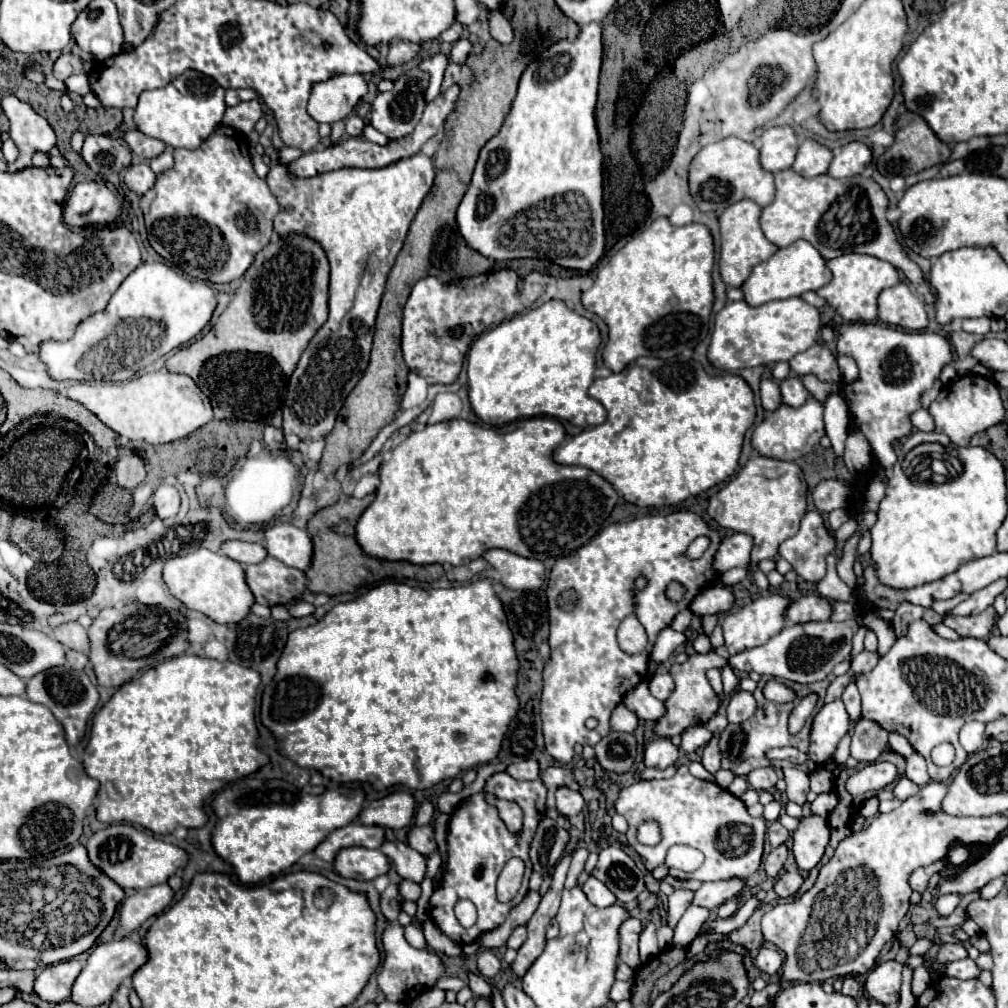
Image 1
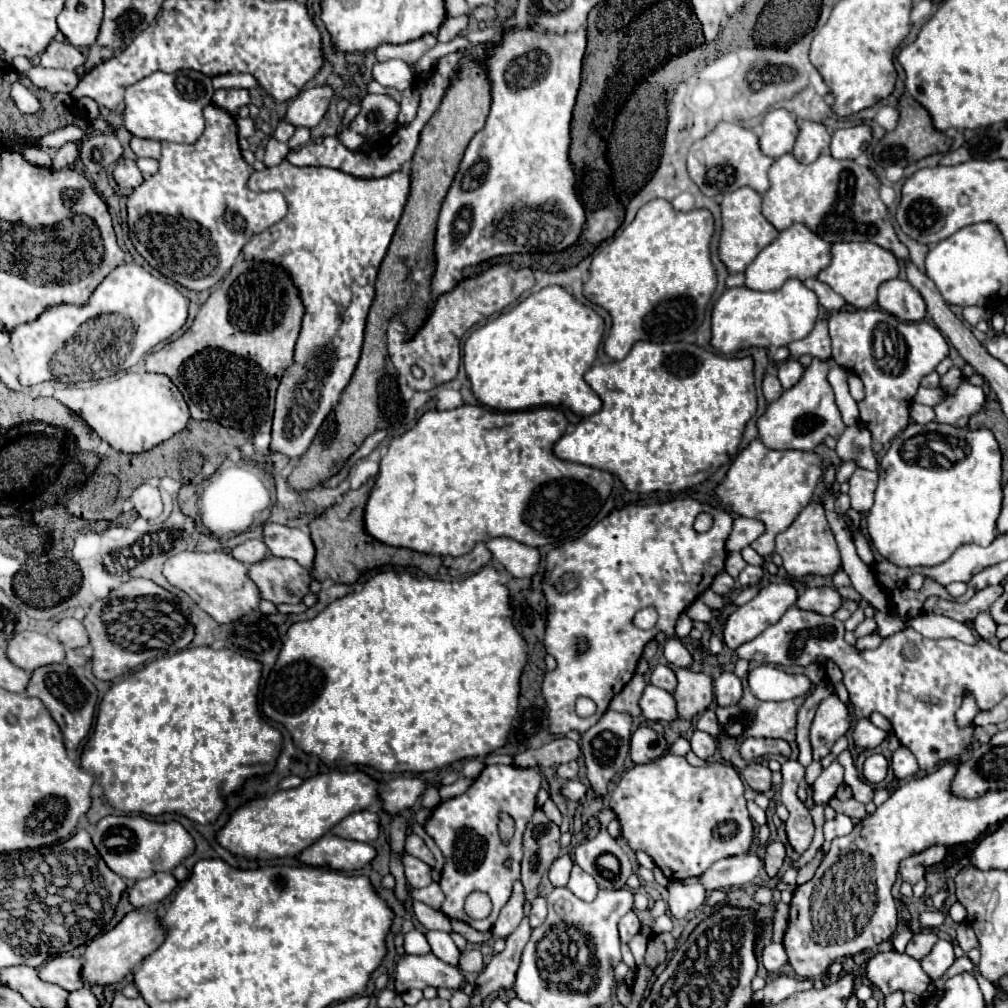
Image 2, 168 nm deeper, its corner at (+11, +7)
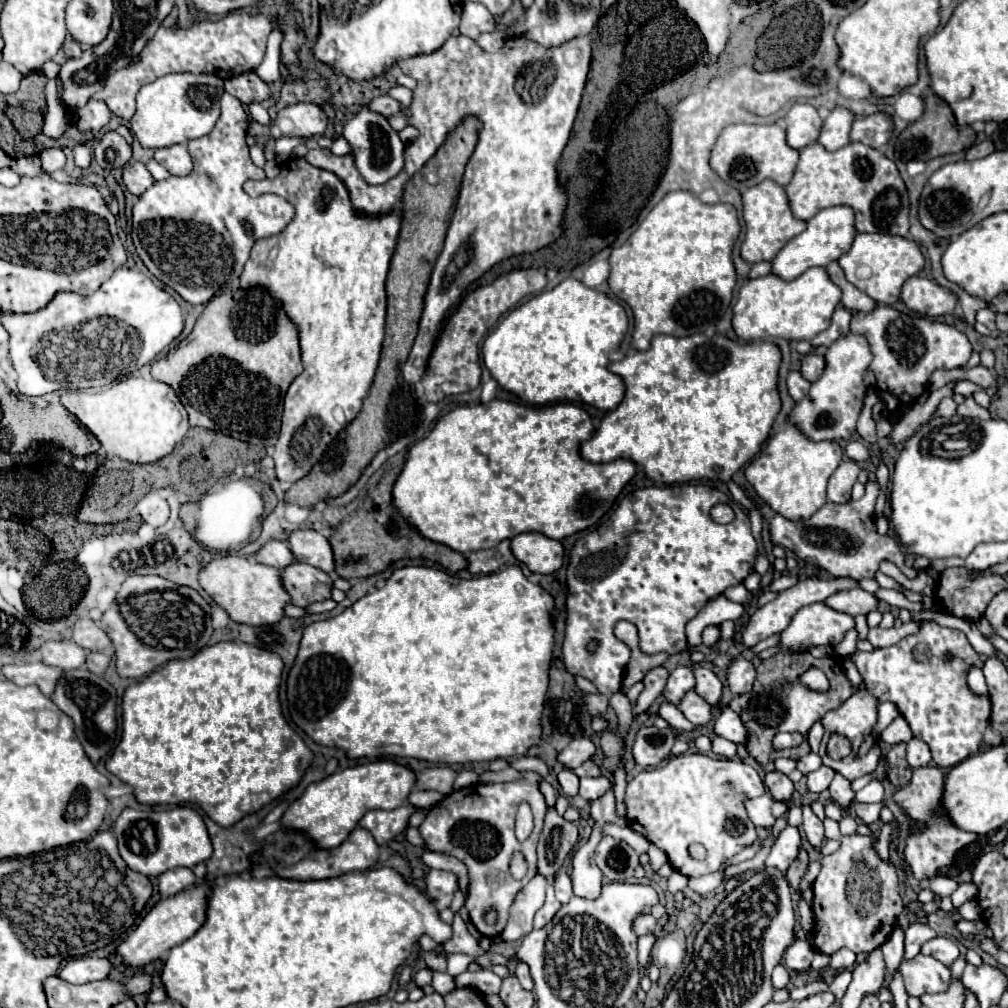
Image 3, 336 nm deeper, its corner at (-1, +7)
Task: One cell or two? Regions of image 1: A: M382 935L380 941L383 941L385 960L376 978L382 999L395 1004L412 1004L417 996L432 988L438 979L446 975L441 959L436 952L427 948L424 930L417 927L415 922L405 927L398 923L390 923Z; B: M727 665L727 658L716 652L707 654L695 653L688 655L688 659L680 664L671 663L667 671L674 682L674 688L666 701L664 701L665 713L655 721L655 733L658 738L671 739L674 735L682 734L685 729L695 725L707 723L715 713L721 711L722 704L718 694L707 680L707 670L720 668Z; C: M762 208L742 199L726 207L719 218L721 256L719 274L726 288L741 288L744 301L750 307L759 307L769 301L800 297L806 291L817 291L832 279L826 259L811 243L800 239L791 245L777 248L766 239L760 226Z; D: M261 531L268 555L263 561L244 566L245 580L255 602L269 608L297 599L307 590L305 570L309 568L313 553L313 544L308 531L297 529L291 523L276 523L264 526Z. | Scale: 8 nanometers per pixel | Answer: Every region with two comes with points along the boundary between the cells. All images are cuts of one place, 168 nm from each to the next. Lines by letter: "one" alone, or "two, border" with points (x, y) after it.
A: two, border (404, 927), (403, 936), (412, 946), (415, 948), (426, 947)
B: one
C: two, border (778, 248), (750, 271), (741, 287)
D: two, border (268, 553), (285, 565), (293, 566), (304, 572)

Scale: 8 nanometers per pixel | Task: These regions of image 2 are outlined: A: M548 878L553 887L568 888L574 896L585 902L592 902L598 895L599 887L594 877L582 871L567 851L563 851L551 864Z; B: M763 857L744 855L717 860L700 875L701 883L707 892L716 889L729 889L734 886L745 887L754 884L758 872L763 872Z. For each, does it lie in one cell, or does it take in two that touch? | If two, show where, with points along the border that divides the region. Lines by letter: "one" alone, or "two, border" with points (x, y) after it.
A: two, border (575, 863), (569, 871), (565, 887)
B: one

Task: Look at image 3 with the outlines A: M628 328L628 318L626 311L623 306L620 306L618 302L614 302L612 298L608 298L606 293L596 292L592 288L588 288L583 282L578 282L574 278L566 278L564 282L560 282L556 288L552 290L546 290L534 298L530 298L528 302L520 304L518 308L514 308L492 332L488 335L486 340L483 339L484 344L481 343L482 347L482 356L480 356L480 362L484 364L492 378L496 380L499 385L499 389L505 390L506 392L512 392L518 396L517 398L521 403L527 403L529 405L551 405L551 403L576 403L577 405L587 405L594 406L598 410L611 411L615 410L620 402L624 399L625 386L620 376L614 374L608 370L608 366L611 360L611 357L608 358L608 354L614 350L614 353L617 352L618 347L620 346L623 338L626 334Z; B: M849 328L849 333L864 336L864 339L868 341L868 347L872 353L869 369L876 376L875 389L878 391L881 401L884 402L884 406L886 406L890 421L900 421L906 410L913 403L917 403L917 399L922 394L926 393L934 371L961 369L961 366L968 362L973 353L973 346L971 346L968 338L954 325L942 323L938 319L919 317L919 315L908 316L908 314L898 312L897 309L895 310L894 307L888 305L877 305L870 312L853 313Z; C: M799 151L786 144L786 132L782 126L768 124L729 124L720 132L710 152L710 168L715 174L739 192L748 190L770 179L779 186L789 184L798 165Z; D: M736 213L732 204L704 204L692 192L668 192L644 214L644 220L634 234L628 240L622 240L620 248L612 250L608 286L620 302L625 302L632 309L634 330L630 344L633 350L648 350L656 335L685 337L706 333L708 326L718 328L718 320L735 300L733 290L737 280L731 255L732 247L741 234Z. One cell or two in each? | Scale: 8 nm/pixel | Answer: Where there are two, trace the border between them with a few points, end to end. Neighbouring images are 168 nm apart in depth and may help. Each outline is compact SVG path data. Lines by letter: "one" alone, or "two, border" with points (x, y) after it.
A: one
B: one
C: one
D: one

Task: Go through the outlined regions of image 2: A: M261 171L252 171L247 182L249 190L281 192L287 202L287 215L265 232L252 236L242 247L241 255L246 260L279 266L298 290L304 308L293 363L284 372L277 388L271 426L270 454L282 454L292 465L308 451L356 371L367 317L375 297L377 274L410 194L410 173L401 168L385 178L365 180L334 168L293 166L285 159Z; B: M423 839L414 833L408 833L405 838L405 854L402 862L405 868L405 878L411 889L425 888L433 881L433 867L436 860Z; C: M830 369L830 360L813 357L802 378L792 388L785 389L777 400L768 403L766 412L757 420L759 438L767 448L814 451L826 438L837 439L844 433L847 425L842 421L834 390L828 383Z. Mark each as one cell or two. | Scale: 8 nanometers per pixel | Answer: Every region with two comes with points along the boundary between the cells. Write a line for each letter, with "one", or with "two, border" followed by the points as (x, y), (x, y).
A: one
B: two, border (405, 853), (407, 852), (421, 859), (432, 867)
C: one

